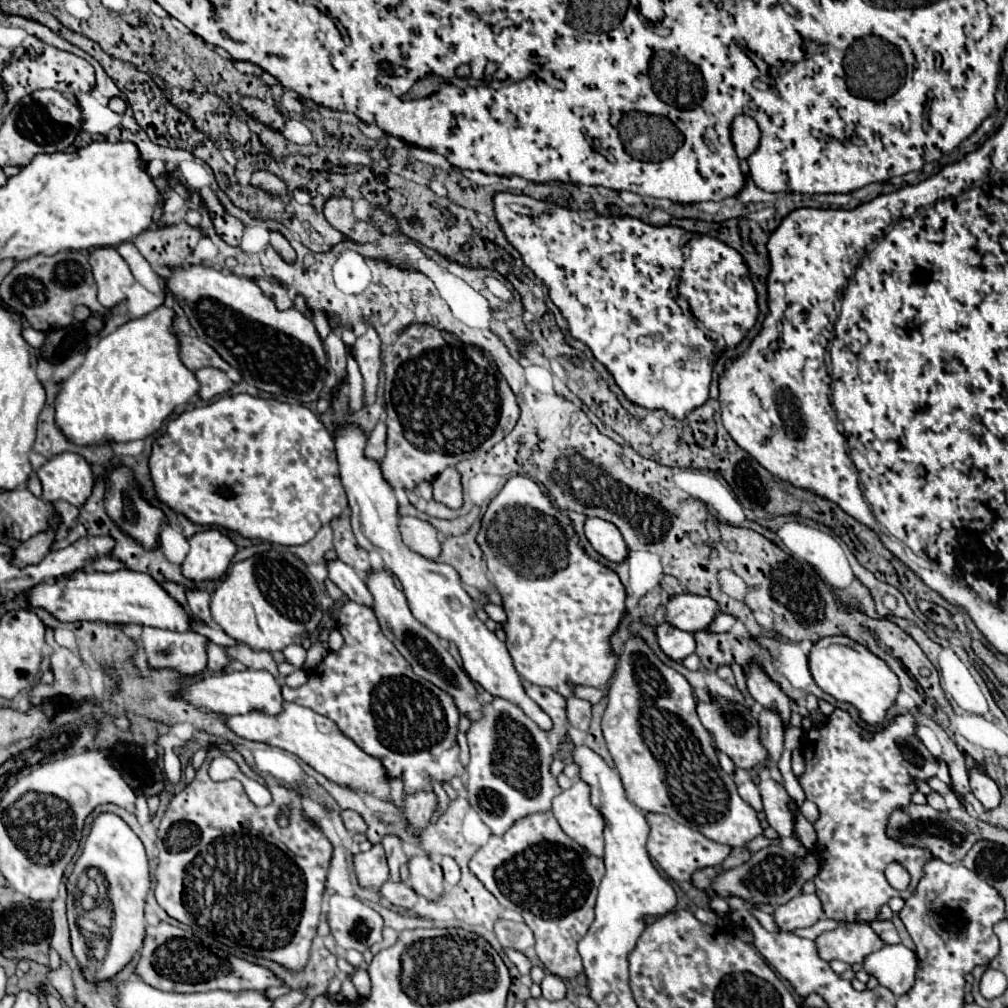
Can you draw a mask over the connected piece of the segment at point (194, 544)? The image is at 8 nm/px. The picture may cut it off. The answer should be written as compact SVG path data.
M205 529L189 539L189 553L181 573L191 581L221 579L237 553L235 543L219 529Z

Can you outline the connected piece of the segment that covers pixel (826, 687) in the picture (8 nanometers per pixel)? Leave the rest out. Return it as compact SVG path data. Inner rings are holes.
M843 635L823 637L821 641L817 641L809 653L809 669L815 683L827 695L841 703L853 705L867 725L883 723L899 693L899 679L887 667L887 663L873 655L865 645Z

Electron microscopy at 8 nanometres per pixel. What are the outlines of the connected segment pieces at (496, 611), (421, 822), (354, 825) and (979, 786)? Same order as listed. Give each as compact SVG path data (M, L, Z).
M489 603L489 605L485 607L485 611L487 611L487 615L489 615L495 623L499 623L499 625L505 625L505 623L507 623L507 615L505 615L505 611L503 611L499 605Z
M421 791L421 793L405 797L401 813L403 813L403 819L407 821L407 825L413 827L413 833L411 833L413 837L419 837L419 833L427 827L435 805L437 805L435 793L423 793Z
M347 809L347 811L341 811L341 819L343 819L347 831L351 831L351 833L365 833L365 831L367 831L365 821L363 821L361 815L355 813L355 811L349 811L349 809Z
M971 769L969 779L971 779L971 791L981 801L981 805L985 809L995 809L1001 801L999 787L995 785L995 781L989 779L985 773L981 773L981 769Z

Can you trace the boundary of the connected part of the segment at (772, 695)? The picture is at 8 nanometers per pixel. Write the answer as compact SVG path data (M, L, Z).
M751 665L749 673L747 673L747 687L751 697L761 703L765 709L771 709L775 713L781 715L783 725L789 725L789 717L791 717L791 703L789 697L761 671L761 667Z

